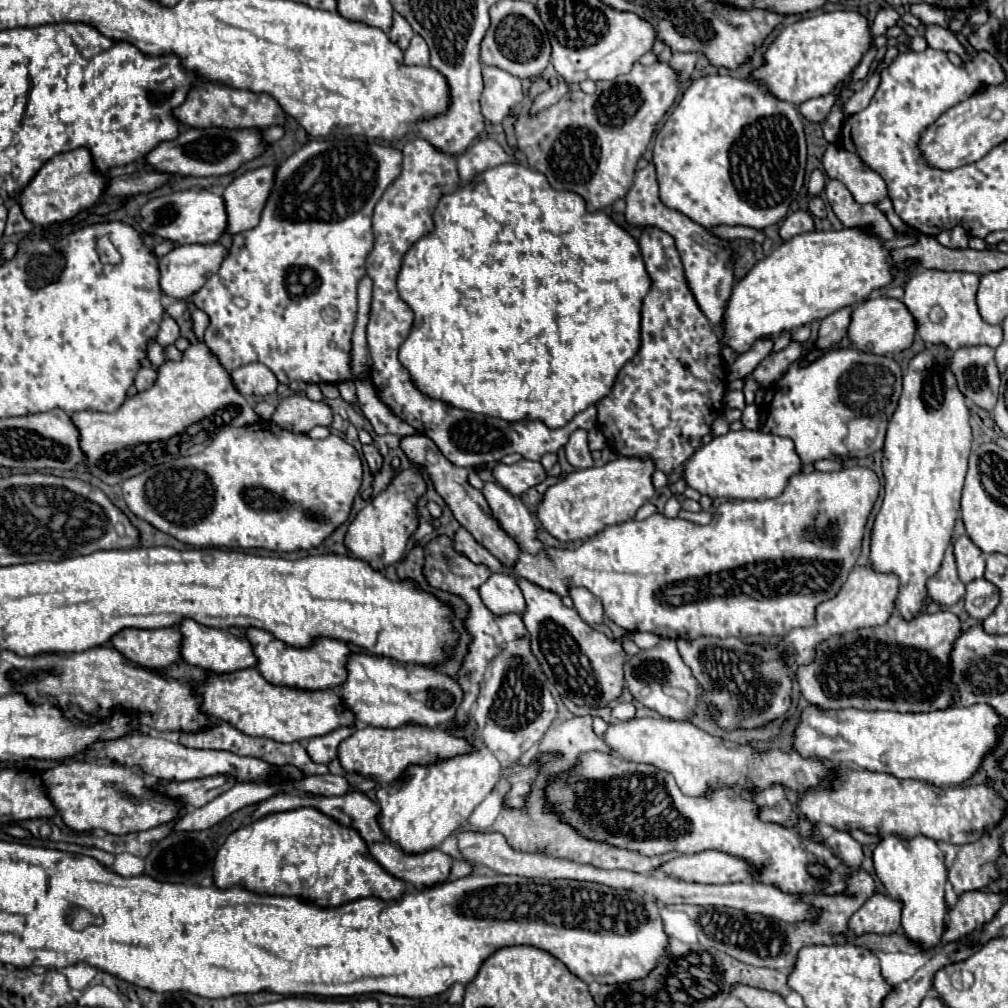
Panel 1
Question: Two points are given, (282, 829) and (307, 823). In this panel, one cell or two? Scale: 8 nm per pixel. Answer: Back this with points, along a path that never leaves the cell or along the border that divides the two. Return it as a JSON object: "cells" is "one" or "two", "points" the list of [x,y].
{"cells":"one","points":[[294,829]]}

